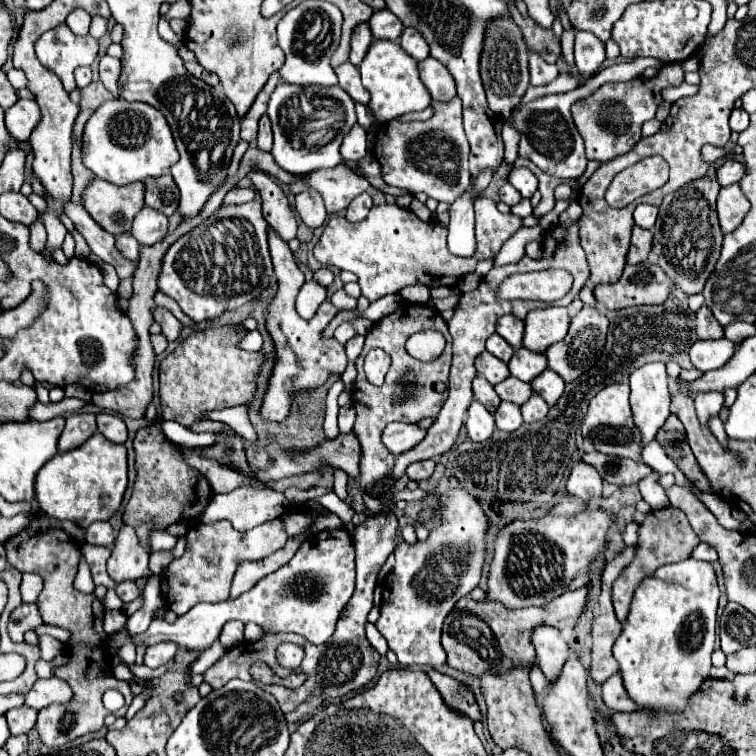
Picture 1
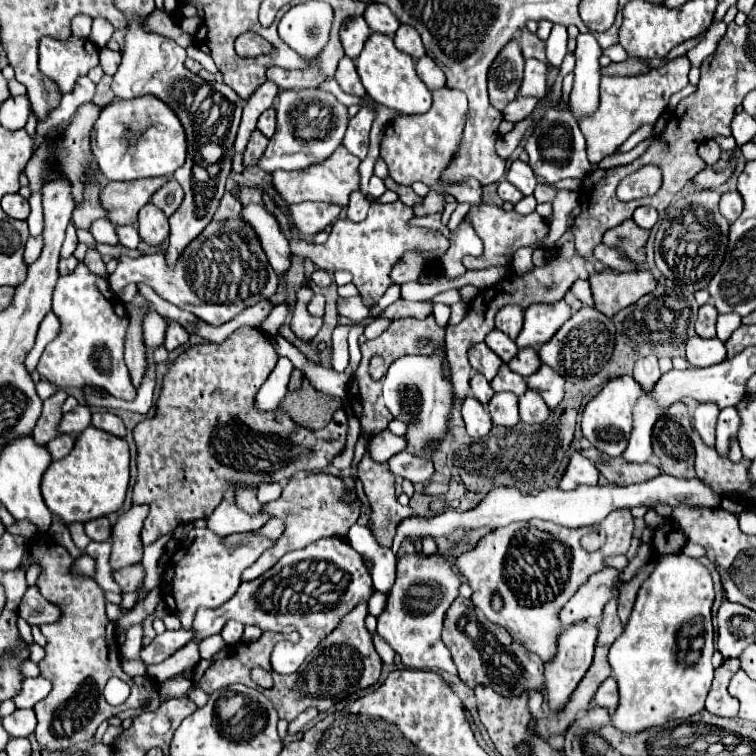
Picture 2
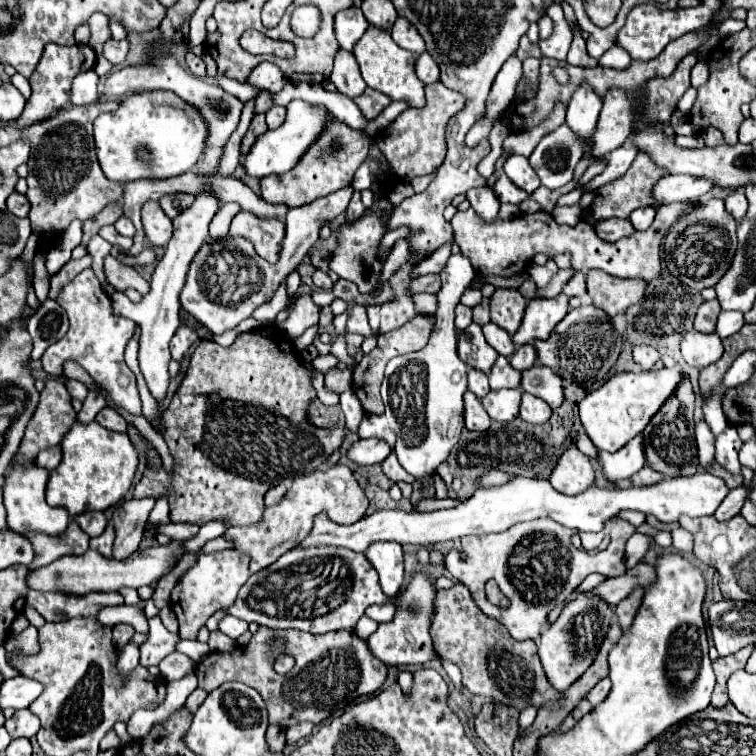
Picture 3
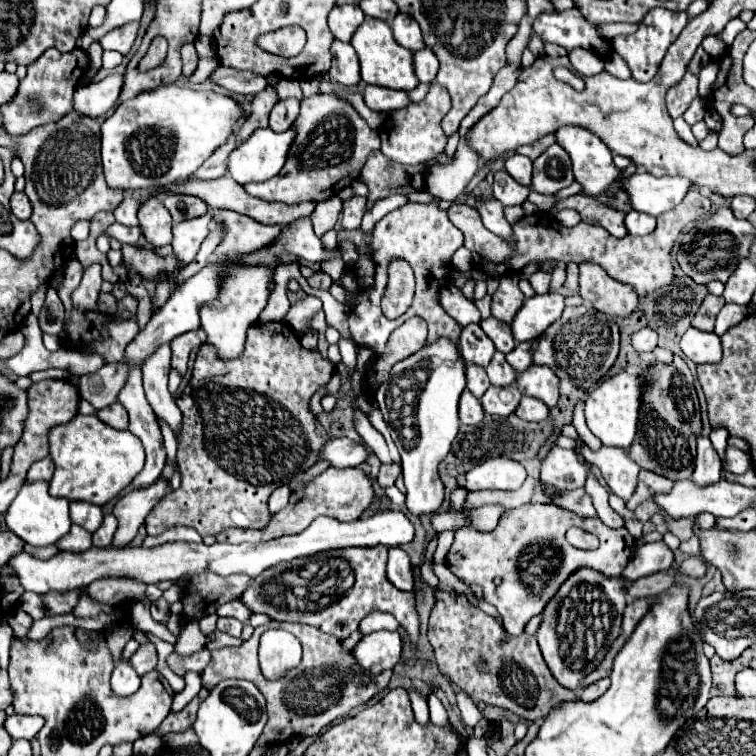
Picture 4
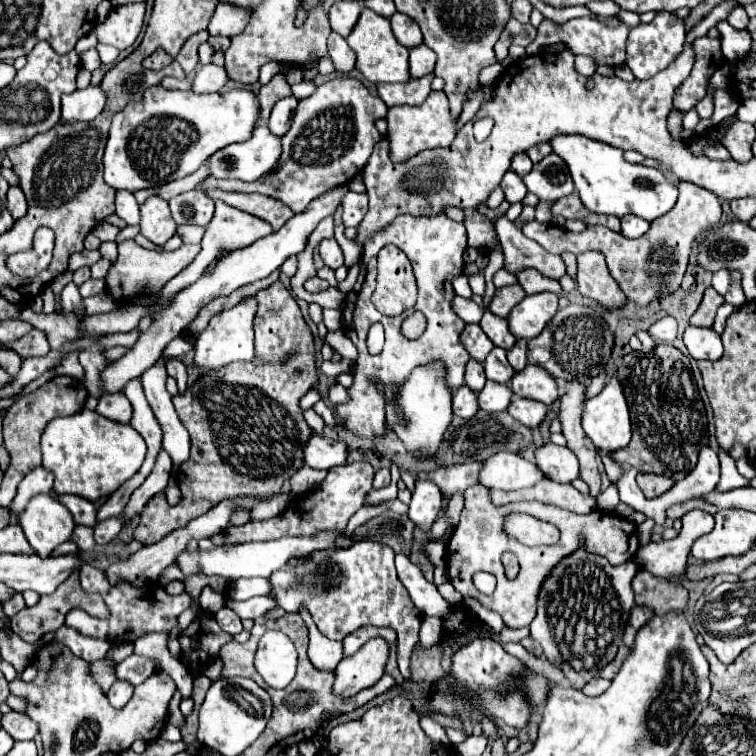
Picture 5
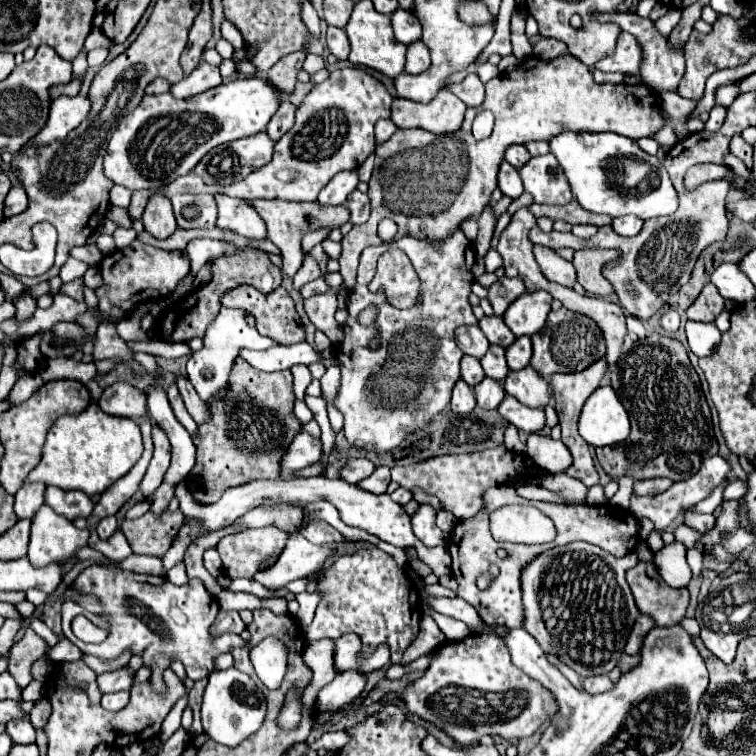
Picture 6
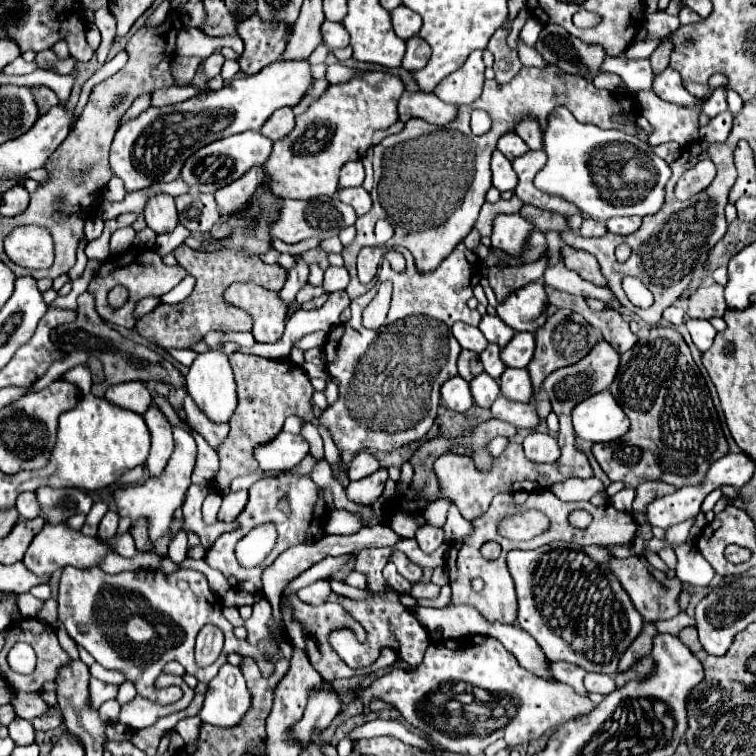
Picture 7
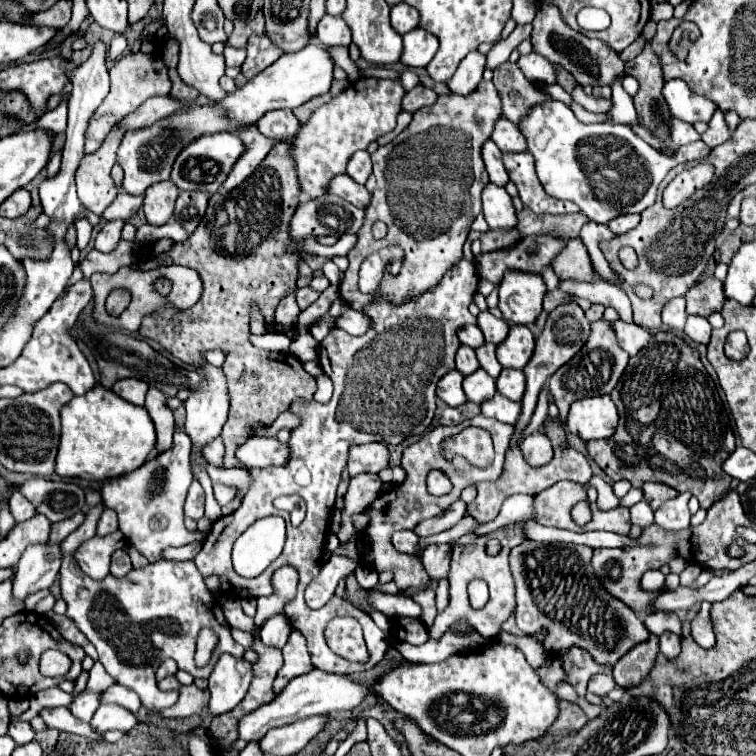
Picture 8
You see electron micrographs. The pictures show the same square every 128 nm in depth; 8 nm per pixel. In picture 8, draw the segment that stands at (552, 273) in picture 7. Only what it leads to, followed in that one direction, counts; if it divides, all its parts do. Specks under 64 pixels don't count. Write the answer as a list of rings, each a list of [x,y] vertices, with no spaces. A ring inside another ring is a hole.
[[[560,280],[558,284],[560,290],[564,290],[570,296],[578,298],[588,298],[592,304],[602,304],[602,306],[612,306],[618,310],[620,320],[632,322],[632,308],[628,296],[616,286],[606,280],[598,282],[576,282],[576,280]]]

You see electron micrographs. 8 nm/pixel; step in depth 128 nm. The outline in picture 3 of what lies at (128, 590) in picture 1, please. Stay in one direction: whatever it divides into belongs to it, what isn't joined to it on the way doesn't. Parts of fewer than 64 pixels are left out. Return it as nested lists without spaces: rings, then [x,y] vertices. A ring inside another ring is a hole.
[[[174,540],[168,546],[154,546],[154,548],[144,548],[134,552],[130,558],[126,560],[106,560],[100,552],[96,550],[88,550],[82,556],[62,556],[56,562],[40,568],[40,570],[32,570],[28,574],[28,586],[32,590],[44,590],[44,592],[72,592],[78,596],[90,594],[90,592],[110,592],[110,590],[118,590],[122,586],[130,586],[130,588],[140,588],[140,586],[148,586],[152,582],[156,582],[158,578],[162,578],[176,560],[176,550],[180,548],[182,542]]]

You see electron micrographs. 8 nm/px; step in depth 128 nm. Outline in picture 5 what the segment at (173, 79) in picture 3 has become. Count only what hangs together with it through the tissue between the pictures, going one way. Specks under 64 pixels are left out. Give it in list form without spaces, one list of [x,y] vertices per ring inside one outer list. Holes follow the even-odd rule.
[[[300,82],[300,84],[294,84],[292,86],[292,96],[296,100],[302,100],[304,96],[310,96],[314,90],[316,90],[316,84],[314,82]],[[88,86],[84,90],[74,90],[62,96],[62,120],[74,122],[94,120],[106,106],[106,96],[100,86]]]

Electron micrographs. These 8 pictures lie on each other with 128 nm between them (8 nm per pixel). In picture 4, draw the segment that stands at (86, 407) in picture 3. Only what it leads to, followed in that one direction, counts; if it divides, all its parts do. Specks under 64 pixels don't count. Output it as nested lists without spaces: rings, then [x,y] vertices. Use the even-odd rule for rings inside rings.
[[[106,364],[98,372],[80,378],[80,396],[88,400],[96,410],[102,410],[116,402],[126,374],[128,368],[124,364]]]

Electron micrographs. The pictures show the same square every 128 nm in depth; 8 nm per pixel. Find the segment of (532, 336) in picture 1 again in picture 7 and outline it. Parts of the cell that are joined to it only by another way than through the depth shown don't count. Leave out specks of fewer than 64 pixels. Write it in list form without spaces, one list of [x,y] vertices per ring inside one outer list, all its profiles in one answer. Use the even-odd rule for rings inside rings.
[[[532,282],[512,292],[496,310],[512,330],[536,332],[546,322],[546,292],[542,282]]]

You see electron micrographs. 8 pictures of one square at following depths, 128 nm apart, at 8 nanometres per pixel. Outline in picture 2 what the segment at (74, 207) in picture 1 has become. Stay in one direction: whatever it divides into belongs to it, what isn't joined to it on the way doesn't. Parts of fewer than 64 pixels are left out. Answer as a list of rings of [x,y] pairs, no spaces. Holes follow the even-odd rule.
[[[240,216],[222,222],[210,222],[210,226],[196,238],[176,264],[166,264],[166,252],[150,254],[148,258],[118,258],[116,272],[110,276],[110,286],[116,294],[130,282],[148,284],[156,294],[182,310],[192,312],[200,320],[220,326],[232,320],[236,314],[254,306],[260,300],[268,300],[278,288],[278,276],[270,268],[270,262],[258,242],[258,236],[250,224]],[[104,218],[92,222],[92,226],[90,226],[90,234],[94,236],[96,242],[110,244],[110,246],[114,246],[114,242],[118,242],[116,244],[119,244],[119,240],[116,238],[116,232],[114,232],[114,226],[112,226],[108,220],[104,220]]]

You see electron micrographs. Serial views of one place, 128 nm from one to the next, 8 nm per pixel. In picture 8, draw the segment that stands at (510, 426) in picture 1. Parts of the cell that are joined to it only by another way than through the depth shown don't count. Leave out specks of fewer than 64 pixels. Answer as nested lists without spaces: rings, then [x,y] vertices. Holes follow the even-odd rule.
[[[478,368],[474,374],[464,378],[464,392],[470,402],[482,404],[484,400],[490,400],[496,394],[494,378],[488,376],[482,368]]]

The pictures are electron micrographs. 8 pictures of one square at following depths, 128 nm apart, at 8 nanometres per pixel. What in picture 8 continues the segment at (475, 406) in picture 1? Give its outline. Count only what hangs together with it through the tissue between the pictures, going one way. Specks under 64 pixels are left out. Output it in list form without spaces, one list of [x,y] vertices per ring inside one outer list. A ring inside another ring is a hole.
[[[458,370],[448,372],[440,382],[438,382],[438,398],[442,398],[448,406],[460,406],[466,402],[466,394],[462,390],[462,380],[464,376]]]

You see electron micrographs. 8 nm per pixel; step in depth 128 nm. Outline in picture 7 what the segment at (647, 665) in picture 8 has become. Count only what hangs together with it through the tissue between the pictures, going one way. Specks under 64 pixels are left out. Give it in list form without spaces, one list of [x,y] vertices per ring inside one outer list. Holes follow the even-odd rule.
[[[644,622],[644,628],[640,632],[640,636],[630,644],[630,648],[624,652],[624,656],[620,658],[618,670],[628,670],[632,666],[632,662],[636,662],[642,656],[648,656],[652,650],[652,638],[658,634],[656,626],[652,622]]]

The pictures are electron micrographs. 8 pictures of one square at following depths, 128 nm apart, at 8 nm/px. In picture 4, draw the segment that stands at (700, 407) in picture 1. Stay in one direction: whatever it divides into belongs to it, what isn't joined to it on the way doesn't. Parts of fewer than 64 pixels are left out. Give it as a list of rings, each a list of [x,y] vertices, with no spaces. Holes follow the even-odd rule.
[[[706,436],[698,440],[698,456],[696,456],[696,470],[692,474],[692,482],[698,486],[708,486],[720,480],[722,464],[718,452],[712,448],[712,442]]]

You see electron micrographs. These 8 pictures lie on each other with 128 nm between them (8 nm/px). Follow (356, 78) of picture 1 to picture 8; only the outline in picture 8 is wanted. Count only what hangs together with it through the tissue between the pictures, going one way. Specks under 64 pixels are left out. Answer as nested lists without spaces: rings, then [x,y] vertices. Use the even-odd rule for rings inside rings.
[[[324,16],[318,22],[318,30],[316,30],[316,38],[324,44],[324,46],[350,46],[350,28],[346,26],[346,22],[340,16]]]

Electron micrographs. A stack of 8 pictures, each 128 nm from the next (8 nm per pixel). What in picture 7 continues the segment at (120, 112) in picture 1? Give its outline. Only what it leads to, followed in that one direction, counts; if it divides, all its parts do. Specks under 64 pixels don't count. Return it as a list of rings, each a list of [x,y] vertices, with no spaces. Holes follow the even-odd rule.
[[[280,60],[280,62],[270,64],[268,68],[264,68],[262,72],[258,72],[254,76],[234,78],[230,84],[226,84],[224,88],[220,88],[216,92],[202,92],[196,98],[184,100],[180,104],[164,106],[164,108],[150,106],[138,118],[124,122],[116,130],[114,142],[110,146],[110,168],[118,178],[124,180],[128,192],[142,190],[142,188],[148,188],[158,182],[172,182],[180,176],[180,168],[184,166],[184,160],[188,160],[188,156],[192,156],[192,152],[196,152],[204,144],[210,144],[214,140],[220,140],[220,138],[226,138],[232,134],[240,134],[246,130],[260,130],[262,124],[276,110],[280,110],[284,106],[296,106],[300,102],[300,98],[304,96],[304,92],[310,88],[310,84],[312,84],[312,76],[310,76],[308,60],[300,60],[300,62],[282,62]]]

